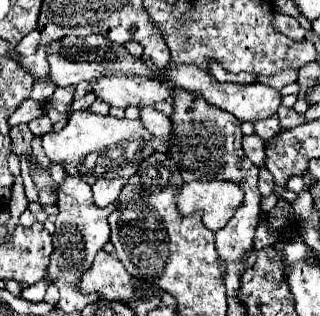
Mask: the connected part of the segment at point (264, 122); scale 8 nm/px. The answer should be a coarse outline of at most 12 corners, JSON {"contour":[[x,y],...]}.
{"contour":[[277,115],[255,123],[255,133],[265,141],[281,131]]}

